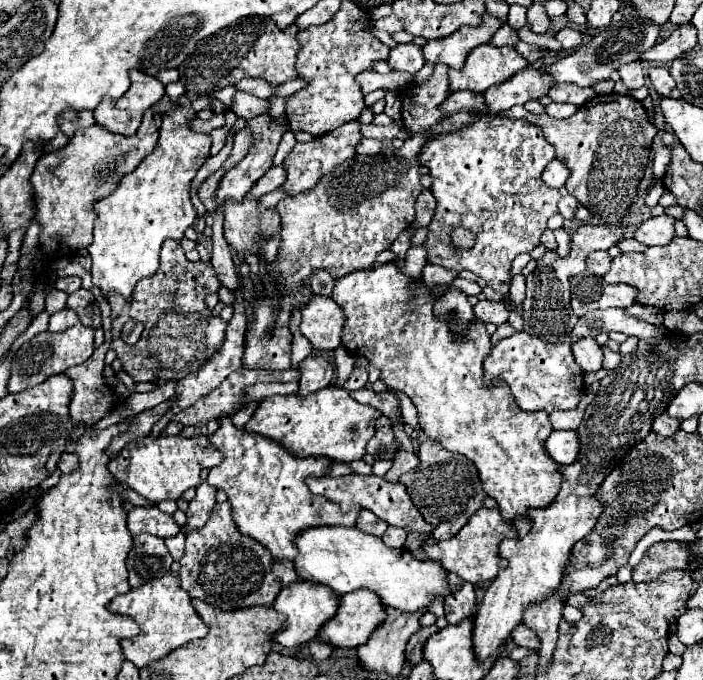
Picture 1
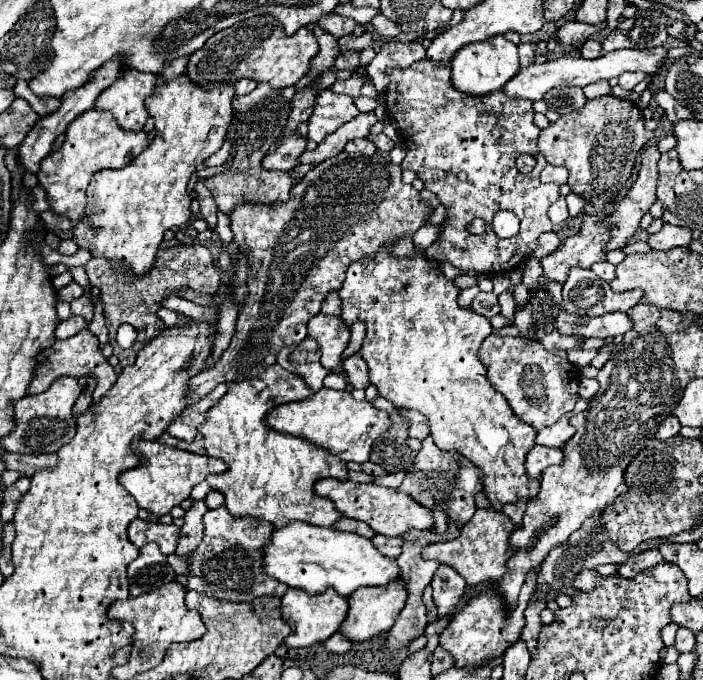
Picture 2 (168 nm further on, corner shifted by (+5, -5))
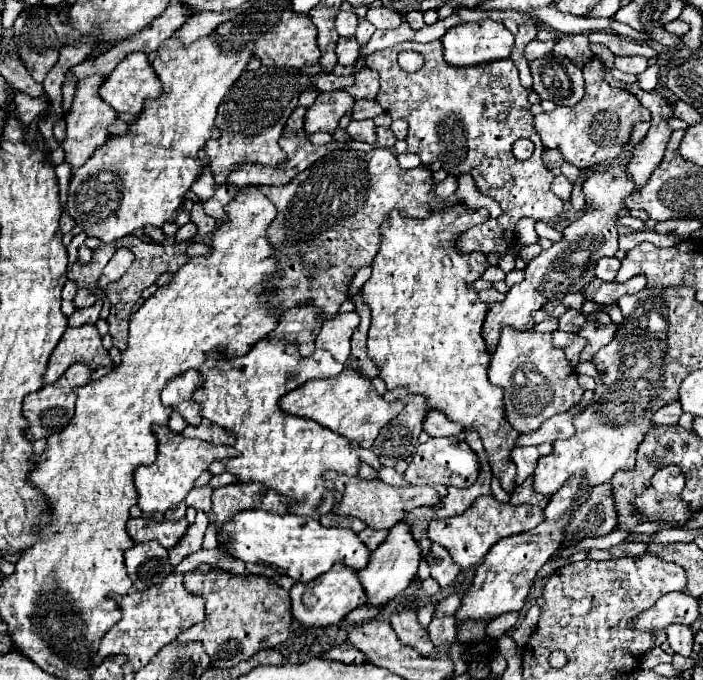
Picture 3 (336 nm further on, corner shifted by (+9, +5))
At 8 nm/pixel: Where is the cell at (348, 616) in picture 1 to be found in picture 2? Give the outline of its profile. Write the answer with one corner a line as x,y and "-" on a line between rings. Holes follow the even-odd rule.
402,578
388,582
388,586
372,586
372,588
358,588
356,592
352,592
350,596
350,610
348,616
340,628
340,632
350,638
352,642
362,642
362,640
370,640
372,636
380,634
380,632
388,632
392,628
392,624
396,622
396,616
400,614
400,610
406,604
406,582

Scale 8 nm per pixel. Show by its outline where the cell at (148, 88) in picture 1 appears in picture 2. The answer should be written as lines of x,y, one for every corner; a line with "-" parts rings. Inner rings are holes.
126,68
118,80
96,98
94,106
112,112
116,122
126,130
142,130
148,118
144,100
154,92
154,86
154,74

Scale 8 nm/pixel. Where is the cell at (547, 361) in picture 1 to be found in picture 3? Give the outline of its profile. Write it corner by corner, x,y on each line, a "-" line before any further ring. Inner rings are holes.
504,326
500,332
500,342
492,354
488,378
492,384
506,390
506,418
518,432
532,432
540,428
540,424
550,416
562,414
572,404
578,404
584,394
576,382
572,364
564,356
564,350
552,344
550,332
520,332

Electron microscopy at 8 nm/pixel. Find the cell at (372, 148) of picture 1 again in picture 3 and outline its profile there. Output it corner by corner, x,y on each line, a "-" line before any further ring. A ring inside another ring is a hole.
372,120
350,122
346,130
348,130
348,134
350,134
354,140
368,142
368,144
374,144
374,142
376,142
376,126
374,126

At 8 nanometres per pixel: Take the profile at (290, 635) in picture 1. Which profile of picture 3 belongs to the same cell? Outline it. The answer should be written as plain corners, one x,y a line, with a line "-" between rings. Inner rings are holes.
336,564
328,574
316,578
316,582
308,582
308,584
296,582
290,588
290,598
292,598
292,616
306,628
322,628
322,626
338,624
348,612
352,612
354,608
366,602
364,588
356,572
340,564

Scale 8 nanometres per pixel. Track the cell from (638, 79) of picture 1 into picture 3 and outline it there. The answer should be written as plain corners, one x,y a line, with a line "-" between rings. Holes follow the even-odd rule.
626,56
626,58
616,58
614,68
626,72
626,74
640,74
648,68
648,60
642,56

